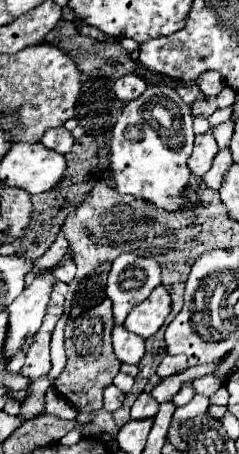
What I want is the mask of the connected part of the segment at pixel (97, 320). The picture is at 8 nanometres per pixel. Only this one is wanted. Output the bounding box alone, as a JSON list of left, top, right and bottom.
[54,299,120,411]

